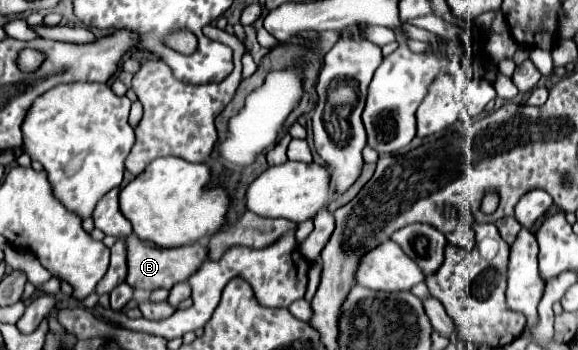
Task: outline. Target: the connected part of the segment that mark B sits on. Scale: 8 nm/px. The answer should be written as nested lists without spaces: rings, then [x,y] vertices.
[[[134,234],[128,236],[126,244],[128,244],[126,284],[130,284],[132,288],[142,288],[142,290],[156,290],[156,288],[170,290],[176,282],[186,282],[208,260],[208,248],[202,244],[188,244],[180,248],[160,248],[152,242],[140,240]]]

